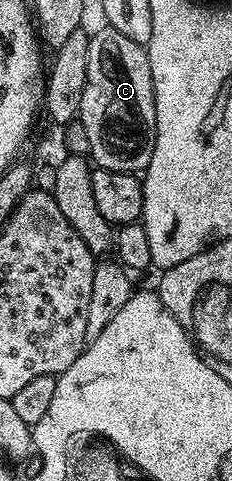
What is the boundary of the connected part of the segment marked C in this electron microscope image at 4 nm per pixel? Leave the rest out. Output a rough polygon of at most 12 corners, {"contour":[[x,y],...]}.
{"contour":[[91,36],[77,119],[98,167],[146,170],[155,91],[144,45]]}

